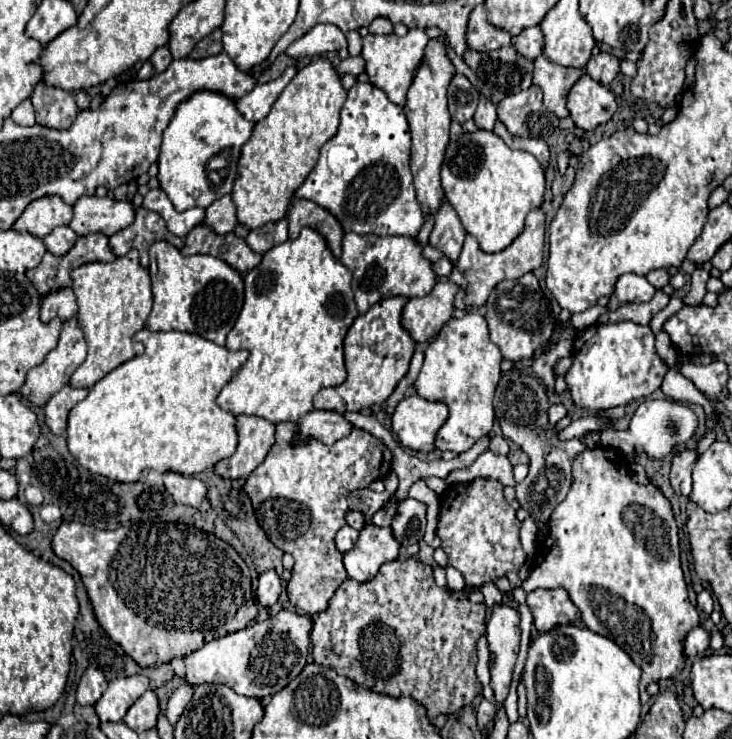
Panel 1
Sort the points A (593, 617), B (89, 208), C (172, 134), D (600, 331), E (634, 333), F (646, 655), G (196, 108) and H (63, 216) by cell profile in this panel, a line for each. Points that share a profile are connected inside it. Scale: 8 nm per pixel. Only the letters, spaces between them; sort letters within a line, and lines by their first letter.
A F
B
C G
D E
H

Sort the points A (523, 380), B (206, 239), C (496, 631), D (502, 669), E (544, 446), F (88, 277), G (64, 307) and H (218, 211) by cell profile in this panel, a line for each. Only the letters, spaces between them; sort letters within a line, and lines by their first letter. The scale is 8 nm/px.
A E
B
C D
F
G
H

